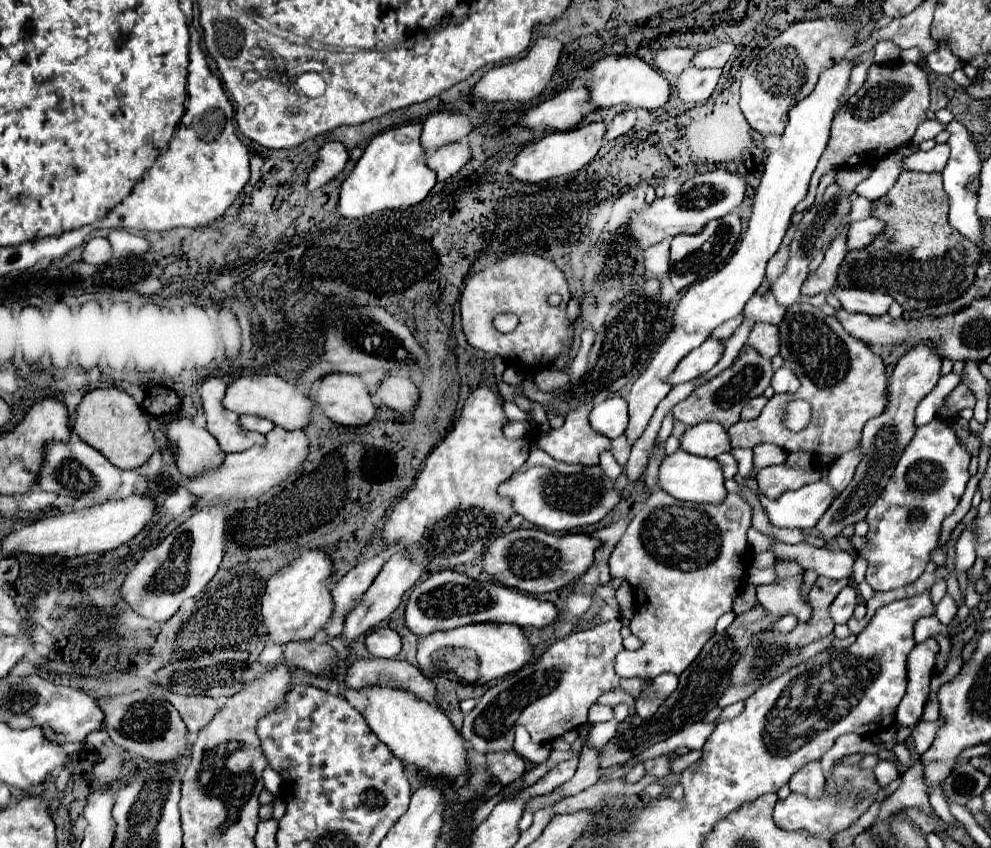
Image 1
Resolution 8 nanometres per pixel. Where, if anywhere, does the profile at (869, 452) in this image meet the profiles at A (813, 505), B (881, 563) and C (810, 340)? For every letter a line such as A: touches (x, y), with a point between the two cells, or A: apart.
A: touches (825, 511)
B: touches (877, 497)
C: touches (881, 413)

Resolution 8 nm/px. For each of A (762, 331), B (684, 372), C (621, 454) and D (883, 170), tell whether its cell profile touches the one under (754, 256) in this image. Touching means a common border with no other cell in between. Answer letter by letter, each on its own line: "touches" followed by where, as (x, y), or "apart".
A: apart
B: touches (682, 359)
C: touches (626, 440)
D: apart

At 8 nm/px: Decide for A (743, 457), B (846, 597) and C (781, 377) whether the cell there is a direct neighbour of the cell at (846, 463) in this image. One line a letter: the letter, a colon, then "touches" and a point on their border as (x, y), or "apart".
A: apart
B: apart
C: apart

